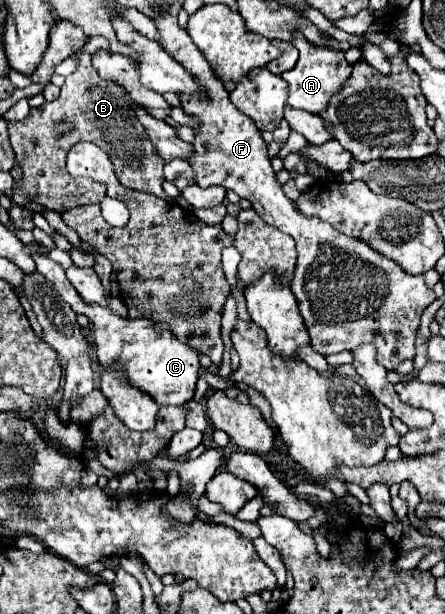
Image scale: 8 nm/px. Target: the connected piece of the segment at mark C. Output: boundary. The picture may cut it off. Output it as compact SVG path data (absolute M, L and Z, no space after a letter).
M33 243L33 245L27 245L27 249L31 251L31 257L33 257L35 265L37 265L37 271L39 271L49 283L55 285L55 289L57 289L57 293L63 297L63 301L69 303L69 305L75 309L75 313L83 313L83 315L87 315L87 317L91 319L91 323L93 323L93 339L95 339L95 345L97 345L97 359L99 359L99 363L101 363L103 367L107 367L107 365L119 361L119 363L125 367L125 371L127 371L129 383L131 383L133 387L139 387L141 391L149 393L149 395L155 399L155 403L159 403L159 405L185 405L187 401L193 399L193 395L195 395L195 383L197 383L199 369L201 369L201 363L199 363L199 355L201 355L201 353L199 353L197 349L185 345L185 343L179 341L171 331L161 329L159 323L155 323L155 321L151 321L151 319L123 319L123 317L115 315L111 309L101 309L99 305L85 305L85 303L81 301L79 293L73 289L73 285L71 285L69 279L65 277L65 269L63 269L59 263L55 263L47 253L39 251L39 249L43 249L43 247L39 247L37 243Z

